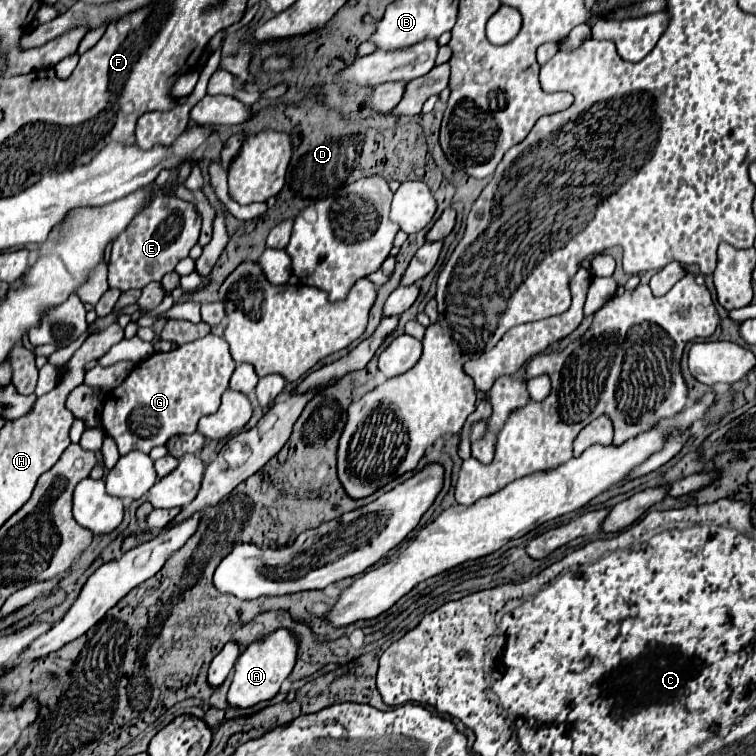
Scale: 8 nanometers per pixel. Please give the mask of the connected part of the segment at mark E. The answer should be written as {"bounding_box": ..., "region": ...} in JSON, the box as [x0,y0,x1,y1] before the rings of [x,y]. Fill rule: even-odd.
{"bounding_box":[108,195,202,291],"region":[[[158,195],[114,241],[108,261],[108,285],[120,291],[128,291],[144,289],[148,283],[160,281],[166,273],[174,271],[180,259],[188,257],[190,249],[198,243],[200,225],[202,217],[192,203],[178,197]]]}

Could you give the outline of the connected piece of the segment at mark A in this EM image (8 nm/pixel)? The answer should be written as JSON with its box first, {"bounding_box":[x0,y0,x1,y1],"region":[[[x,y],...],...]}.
{"bounding_box":[228,629,298,709],"region":[[[278,629],[272,635],[268,635],[264,641],[252,643],[238,657],[238,665],[234,667],[232,685],[228,689],[228,705],[236,709],[246,709],[246,707],[254,707],[260,701],[270,701],[278,693],[284,679],[290,675],[296,661],[296,651],[298,651],[296,637],[286,629]]]}

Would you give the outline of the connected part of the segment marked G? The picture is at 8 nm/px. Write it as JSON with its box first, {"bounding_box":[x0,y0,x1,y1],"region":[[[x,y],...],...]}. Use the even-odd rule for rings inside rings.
{"bounding_box":[102,333,236,455],"region":[[[212,333],[182,347],[176,347],[170,353],[154,353],[152,357],[140,361],[120,387],[116,387],[106,395],[102,411],[102,427],[116,441],[120,455],[126,455],[128,451],[134,449],[150,453],[150,449],[166,445],[168,439],[174,435],[194,433],[202,415],[216,413],[220,407],[220,397],[228,389],[228,381],[234,369],[236,363],[228,351],[228,343]]]}

